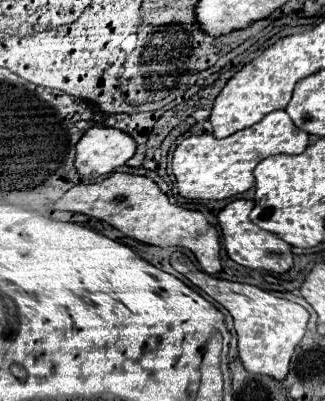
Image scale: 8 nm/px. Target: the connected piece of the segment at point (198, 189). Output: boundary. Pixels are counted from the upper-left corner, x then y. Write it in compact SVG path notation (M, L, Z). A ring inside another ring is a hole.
M285 110L269 112L261 122L239 130L227 138L215 138L213 134L199 134L183 138L173 152L173 174L177 178L179 194L185 198L225 200L233 198L253 186L253 168L271 154L299 154L305 150L309 134L297 128Z

